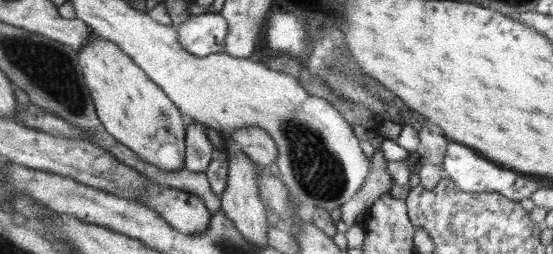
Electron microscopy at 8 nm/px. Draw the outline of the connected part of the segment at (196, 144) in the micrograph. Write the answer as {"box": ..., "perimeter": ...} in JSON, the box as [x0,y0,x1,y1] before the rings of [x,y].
{"box":[185,119,216,173],"perimeter":[[[187,119],[185,125],[185,168],[188,171],[204,173],[216,150],[200,123]]]}

